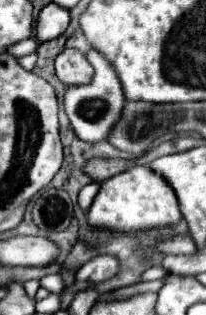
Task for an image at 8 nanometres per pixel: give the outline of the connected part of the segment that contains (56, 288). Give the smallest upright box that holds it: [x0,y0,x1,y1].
[41,274,65,296]

